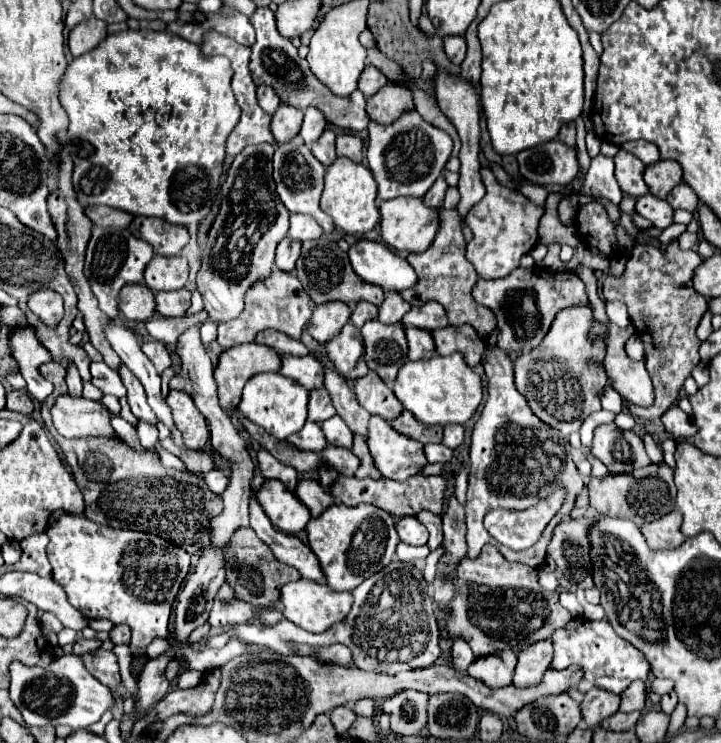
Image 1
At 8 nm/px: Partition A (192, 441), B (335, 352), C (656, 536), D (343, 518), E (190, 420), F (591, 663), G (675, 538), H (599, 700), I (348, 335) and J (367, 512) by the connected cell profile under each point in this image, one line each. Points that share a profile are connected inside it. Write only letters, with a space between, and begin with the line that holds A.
A E
B I
C G
D J
F
H

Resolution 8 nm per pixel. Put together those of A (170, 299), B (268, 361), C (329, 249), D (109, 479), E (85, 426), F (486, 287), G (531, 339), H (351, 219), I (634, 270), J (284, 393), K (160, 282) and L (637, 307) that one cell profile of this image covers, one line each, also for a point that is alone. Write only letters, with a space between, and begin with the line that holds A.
A
B
C
D
E
F G
H
I L
J
K

